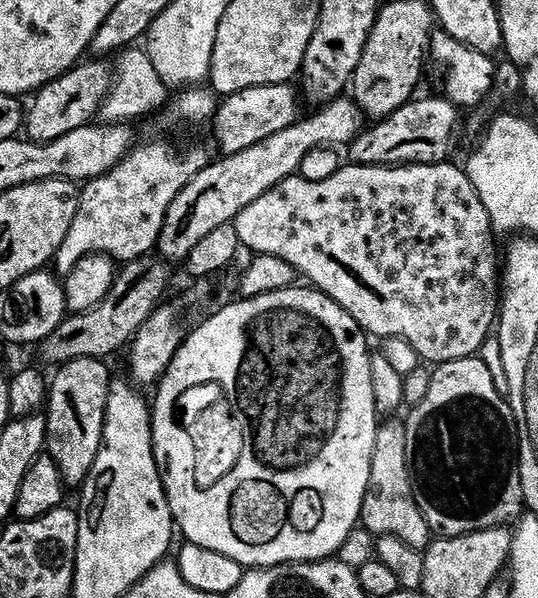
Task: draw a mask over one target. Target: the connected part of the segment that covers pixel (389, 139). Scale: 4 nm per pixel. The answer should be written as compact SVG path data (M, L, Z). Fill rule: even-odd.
M437 94L429 100L413 98L385 120L373 123L347 145L346 160L349 164L374 166L399 166L402 164L447 164L453 159L460 144L461 109Z

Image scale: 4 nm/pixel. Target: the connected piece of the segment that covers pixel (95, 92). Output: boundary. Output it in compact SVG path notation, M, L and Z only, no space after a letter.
M102 61L77 64L57 80L45 84L42 90L31 97L32 104L30 100L30 107L26 112L26 132L29 132L27 135L33 141L44 144L62 138L63 135L70 134L84 125L91 125L94 120L92 115L96 116L101 111L113 85L113 69L108 69Z

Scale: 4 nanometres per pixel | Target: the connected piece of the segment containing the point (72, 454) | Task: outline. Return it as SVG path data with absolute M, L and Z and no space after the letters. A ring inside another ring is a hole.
M78 358L68 364L61 364L55 369L56 377L51 377L46 401L46 419L48 421L48 438L46 452L52 456L60 468L65 485L83 485L84 479L94 466L94 458L98 458L98 450L104 441L104 415L108 405L108 389L110 375L103 359Z

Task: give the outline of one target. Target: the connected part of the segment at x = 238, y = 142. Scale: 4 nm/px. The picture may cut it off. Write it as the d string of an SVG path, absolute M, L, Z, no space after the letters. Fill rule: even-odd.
M289 83L268 84L266 87L252 87L250 90L225 97L212 119L212 126L224 150L223 153L227 155L240 153L268 136L293 126L300 118L300 113L298 113L300 96L292 87L294 86Z

